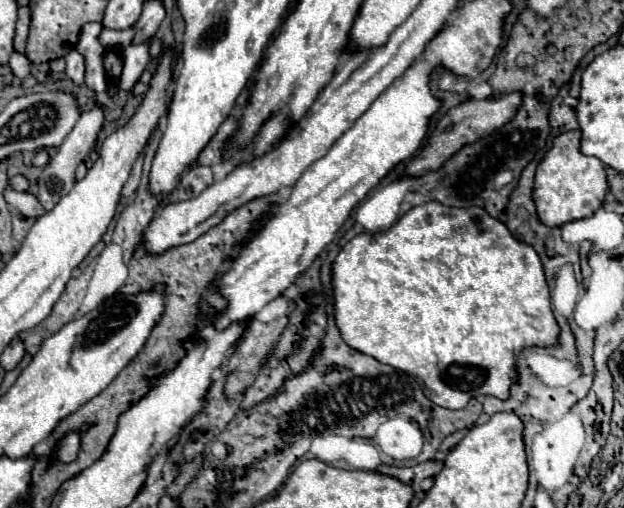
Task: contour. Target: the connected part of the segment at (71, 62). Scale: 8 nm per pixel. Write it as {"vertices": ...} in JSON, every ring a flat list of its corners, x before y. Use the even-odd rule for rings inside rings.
{"vertices":[[71,50,65,56,65,62,67,62,67,70,65,70,67,78,71,78,75,86,83,86,85,84,85,58,77,50]]}

